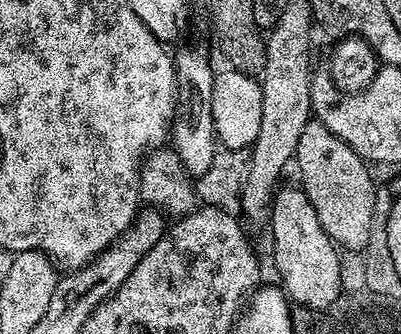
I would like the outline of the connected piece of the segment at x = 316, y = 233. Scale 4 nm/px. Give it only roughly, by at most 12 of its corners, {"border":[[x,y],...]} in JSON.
{"border":[[302,187],[269,210],[281,288],[327,309],[344,292],[340,250]]}

